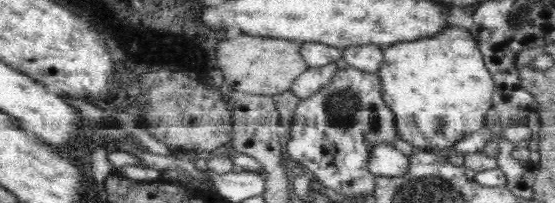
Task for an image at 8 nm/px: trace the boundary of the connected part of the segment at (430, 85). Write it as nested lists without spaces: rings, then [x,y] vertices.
[[[444,27],[432,37],[388,45],[383,49],[379,72],[383,100],[395,114],[395,126],[400,139],[412,144],[414,149],[448,154],[462,138],[485,127],[486,114],[493,104],[495,85],[484,63],[478,41],[469,30]]]

